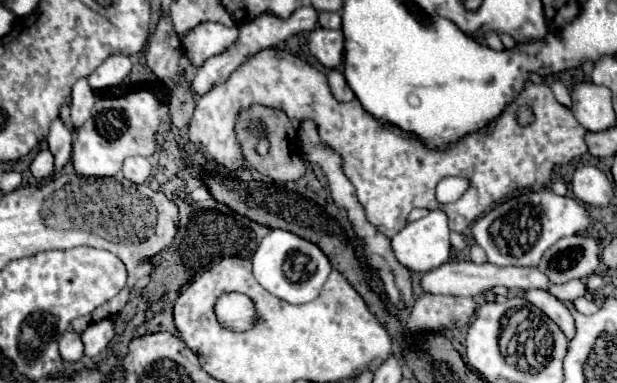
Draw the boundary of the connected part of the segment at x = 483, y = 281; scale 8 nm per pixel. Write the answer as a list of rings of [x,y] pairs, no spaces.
[[[446,262],[444,266],[438,266],[436,270],[422,276],[422,288],[424,292],[432,294],[452,294],[452,296],[480,296],[484,290],[492,286],[506,286],[516,290],[530,290],[530,288],[546,288],[550,286],[548,278],[540,274],[536,268],[500,268],[492,264],[474,264],[474,262]]]

